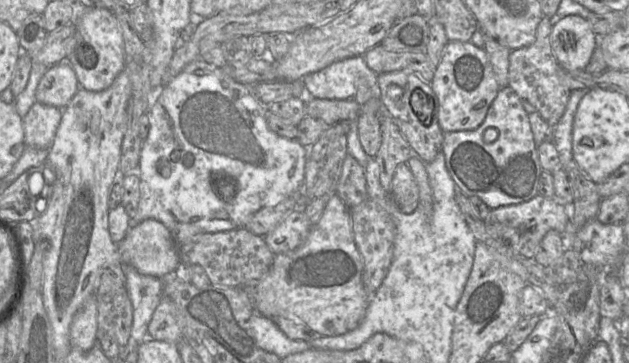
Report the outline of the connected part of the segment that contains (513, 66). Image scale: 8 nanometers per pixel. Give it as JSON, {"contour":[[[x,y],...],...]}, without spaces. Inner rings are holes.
{"contour":[[[544,16],[537,26],[533,44],[511,50],[509,55],[508,86],[522,99],[532,104],[541,117],[555,127],[569,102],[570,89],[566,86],[566,72],[556,60],[551,43],[551,19]]]}

